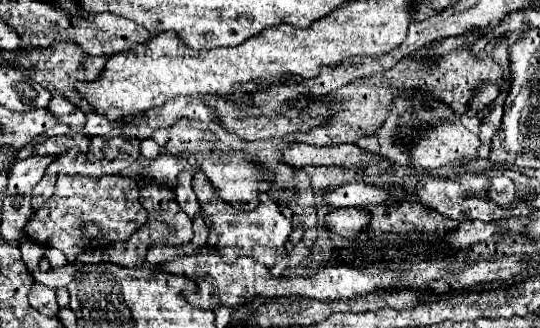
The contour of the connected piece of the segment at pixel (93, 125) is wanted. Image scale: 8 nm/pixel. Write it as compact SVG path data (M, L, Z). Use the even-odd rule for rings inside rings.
M89 114L82 134L87 137L106 135L109 131L122 127L125 123L127 123L126 119L109 121L101 115Z

